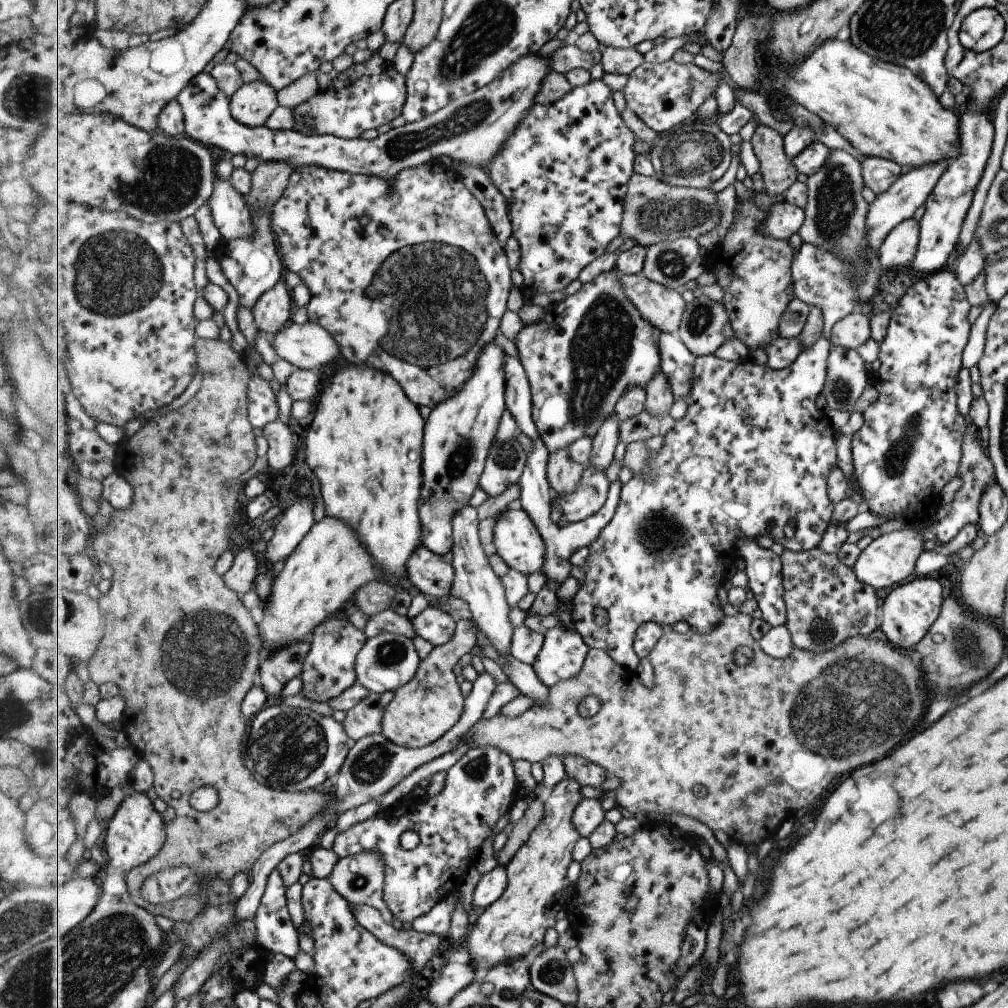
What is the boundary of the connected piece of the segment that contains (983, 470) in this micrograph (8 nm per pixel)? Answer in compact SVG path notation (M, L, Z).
M968 421L966 430L962 435L960 445L961 457L958 472L956 473L956 476L961 479L961 486L955 492L955 496L953 496L953 500L949 504L949 510L939 508L929 523L933 534L935 534L941 544L947 543L951 538L954 538L963 526L967 524L976 525L978 522L979 500L983 492L995 483L992 463L988 456L985 455L985 452L983 452L983 448L981 448L979 442L979 428Z

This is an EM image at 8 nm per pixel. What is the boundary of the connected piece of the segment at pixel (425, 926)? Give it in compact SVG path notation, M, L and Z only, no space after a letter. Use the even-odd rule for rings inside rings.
M454 895L443 901L429 914L416 919L412 923L413 929L421 933L435 934L440 938L444 937L445 933L449 934L452 928L452 915L458 900L459 896Z

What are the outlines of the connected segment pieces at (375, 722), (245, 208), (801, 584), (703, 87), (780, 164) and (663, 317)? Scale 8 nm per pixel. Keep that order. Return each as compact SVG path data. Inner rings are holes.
M388 691L383 695L370 693L358 706L346 713L343 724L352 743L370 735L383 733L382 721L395 696L395 691Z
M217 177L208 206L223 241L251 237L255 233L248 198L229 179Z
M816 547L800 552L785 549L781 556L787 576L787 628L798 648L826 652L847 638L877 634L879 602L875 590L857 581L853 568L841 564L836 554L827 555Z
M669 60L649 64L645 61L628 76L623 92L628 108L645 125L661 134L691 120L711 94L716 96L722 78L721 74L717 72L713 74L692 63L681 65Z
M758 124L751 142L760 162L765 193L784 196L801 178L794 162L787 157L784 137L773 128Z
M619 270L617 272L628 300L638 309L641 317L655 329L677 335L687 304L681 292L650 280L642 273L627 275Z

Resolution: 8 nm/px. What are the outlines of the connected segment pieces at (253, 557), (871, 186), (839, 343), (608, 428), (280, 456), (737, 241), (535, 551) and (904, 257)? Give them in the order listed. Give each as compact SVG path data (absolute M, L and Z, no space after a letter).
M251 548L236 553L234 568L225 574L226 584L230 586L239 597L245 596L249 590L255 588L259 572L259 555Z
M861 156L863 185L873 194L882 194L903 173L903 168L880 157Z
M851 312L831 328L830 342L838 348L855 349L870 338L870 320Z
M615 414L607 418L598 435L594 437L594 450L589 465L595 465L602 471L606 471L611 462L615 460L615 450L620 438L621 421Z
M277 420L263 429L263 434L270 445L267 454L269 465L275 470L283 470L292 464L295 460L295 434L288 424Z
M747 189L749 201L737 199L734 218L722 242L712 252L704 254L705 268L711 270L716 282L723 288L723 307L731 320L735 338L749 350L764 349L778 340L781 318L790 303L797 298L794 292L794 261L796 249L790 240L764 235L762 229L768 220L768 210L757 208L755 190Z
M522 507L507 510L494 529L494 546L505 564L527 577L546 566L546 542L530 514Z
M904 219L893 228L880 243L876 266L882 271L909 265L918 246L918 222Z

